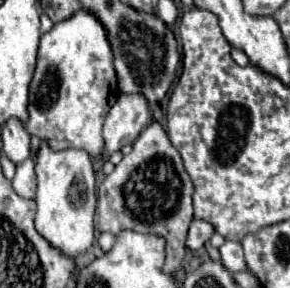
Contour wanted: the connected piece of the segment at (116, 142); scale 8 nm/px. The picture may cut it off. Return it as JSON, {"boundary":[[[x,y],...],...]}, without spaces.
{"boundary":[[[141,93],[119,95],[117,103],[111,107],[105,119],[103,159],[109,159],[109,155],[119,151],[123,145],[131,145],[149,123],[149,119],[149,103],[145,97],[141,97]]]}

